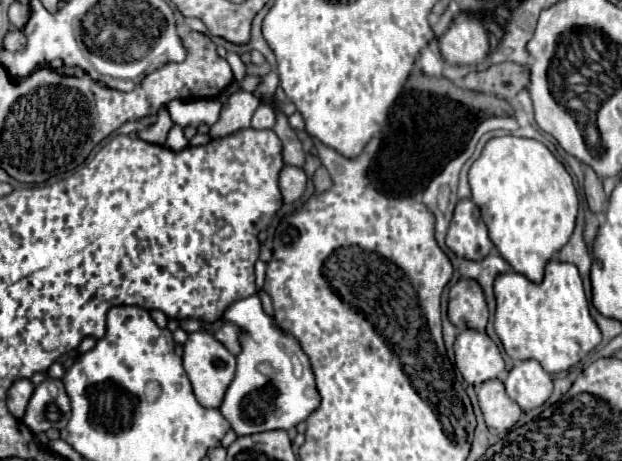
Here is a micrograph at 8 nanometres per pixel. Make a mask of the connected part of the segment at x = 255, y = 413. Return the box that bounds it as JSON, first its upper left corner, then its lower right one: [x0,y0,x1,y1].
[219,294,319,436]

